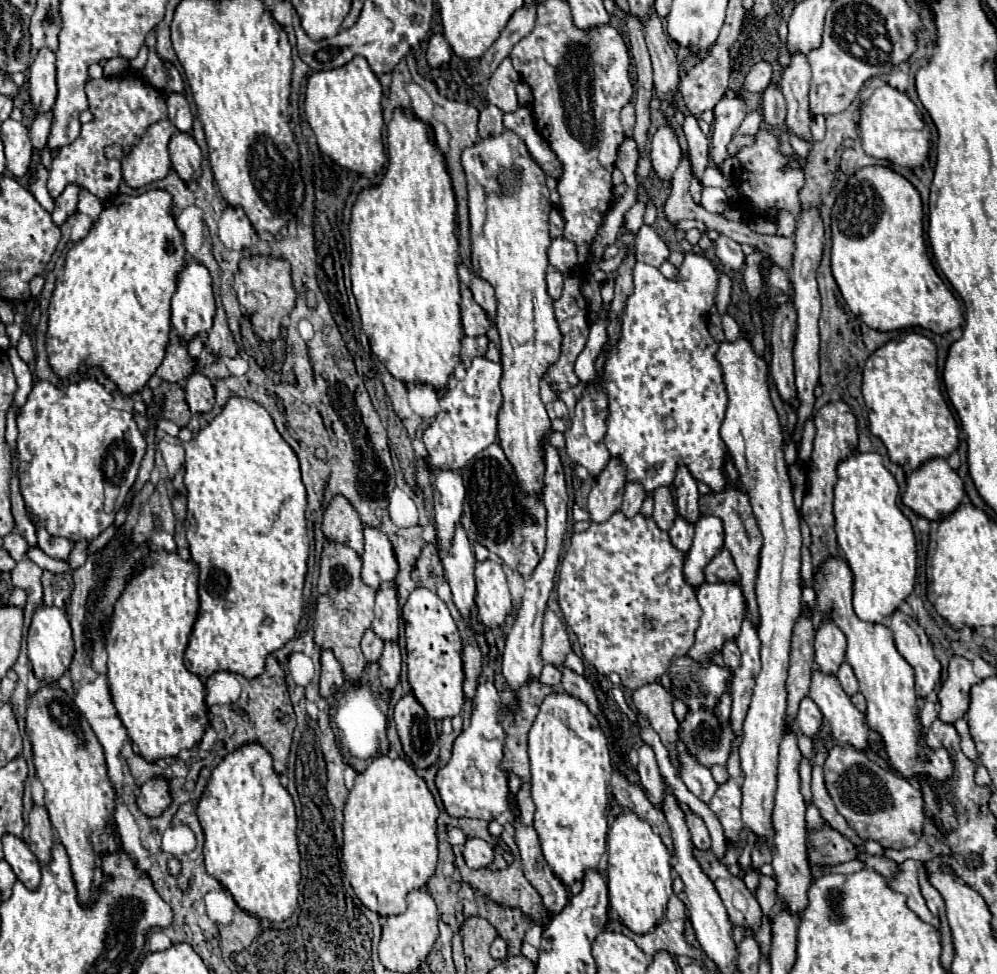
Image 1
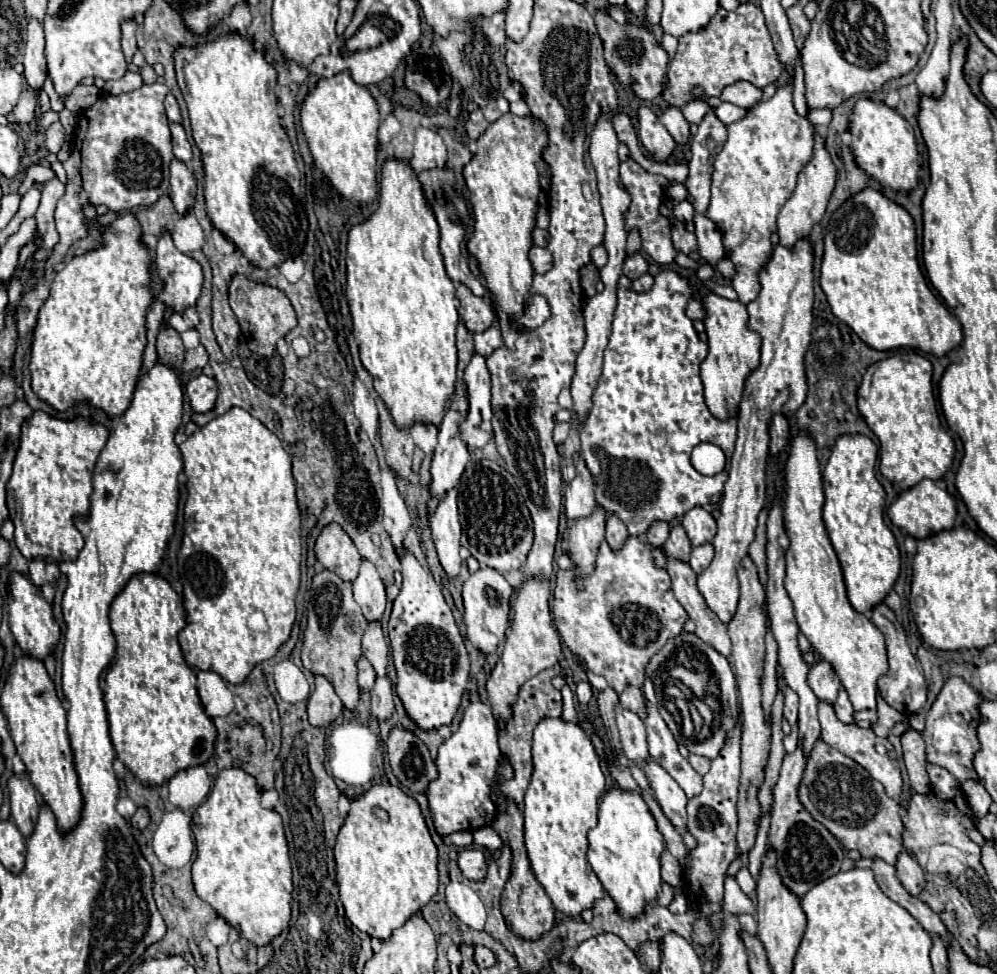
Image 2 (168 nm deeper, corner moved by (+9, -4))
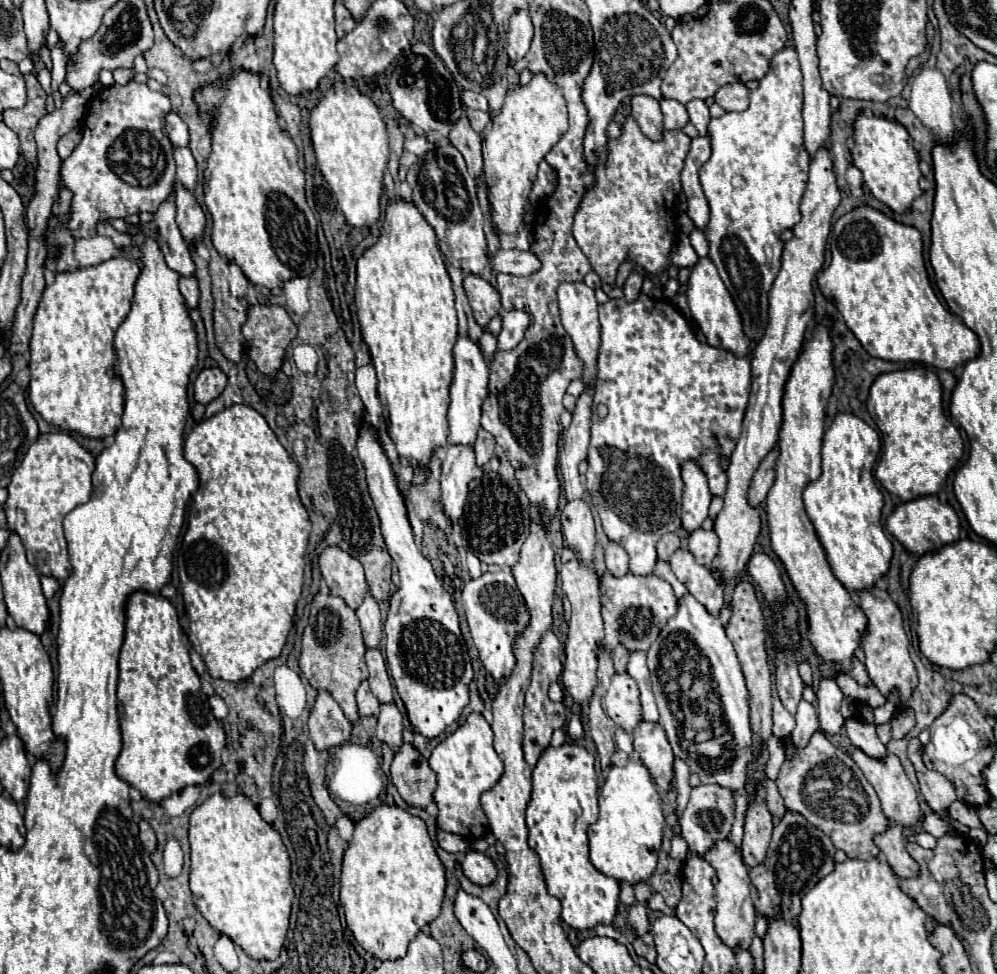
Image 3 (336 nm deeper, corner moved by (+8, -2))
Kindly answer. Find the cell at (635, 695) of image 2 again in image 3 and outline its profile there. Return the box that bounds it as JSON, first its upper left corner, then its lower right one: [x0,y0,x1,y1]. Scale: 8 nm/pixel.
[612,645,628,671]

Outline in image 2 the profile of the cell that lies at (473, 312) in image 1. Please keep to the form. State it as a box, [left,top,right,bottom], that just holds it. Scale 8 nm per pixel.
[457,285,495,333]

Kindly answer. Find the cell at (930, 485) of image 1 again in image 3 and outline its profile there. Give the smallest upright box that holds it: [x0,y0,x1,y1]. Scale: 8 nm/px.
[886,495,960,555]

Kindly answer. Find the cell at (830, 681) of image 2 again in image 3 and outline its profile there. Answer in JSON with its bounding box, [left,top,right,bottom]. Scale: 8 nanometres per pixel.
[816,679,844,737]

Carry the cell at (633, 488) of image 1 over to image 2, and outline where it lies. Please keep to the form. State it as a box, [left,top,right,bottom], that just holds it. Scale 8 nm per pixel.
[605,513,627,549]

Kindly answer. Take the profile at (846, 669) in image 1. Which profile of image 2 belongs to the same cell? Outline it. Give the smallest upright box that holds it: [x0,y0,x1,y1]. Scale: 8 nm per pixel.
[833,687,853,723]

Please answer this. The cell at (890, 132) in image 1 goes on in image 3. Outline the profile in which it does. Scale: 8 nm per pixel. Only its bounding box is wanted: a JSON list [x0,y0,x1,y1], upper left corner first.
[852,113,922,213]

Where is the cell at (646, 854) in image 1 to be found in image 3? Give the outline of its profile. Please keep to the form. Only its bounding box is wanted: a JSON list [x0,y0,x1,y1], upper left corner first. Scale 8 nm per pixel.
[588,755,664,885]

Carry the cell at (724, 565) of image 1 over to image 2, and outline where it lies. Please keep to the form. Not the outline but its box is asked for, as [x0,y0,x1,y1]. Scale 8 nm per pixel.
[689,543,715,575]

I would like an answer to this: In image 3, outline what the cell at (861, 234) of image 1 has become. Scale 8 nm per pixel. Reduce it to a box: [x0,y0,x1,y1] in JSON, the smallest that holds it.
[818,207,980,371]

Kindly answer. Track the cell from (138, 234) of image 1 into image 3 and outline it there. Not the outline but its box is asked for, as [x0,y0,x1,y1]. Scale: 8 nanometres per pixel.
[28,259,138,439]

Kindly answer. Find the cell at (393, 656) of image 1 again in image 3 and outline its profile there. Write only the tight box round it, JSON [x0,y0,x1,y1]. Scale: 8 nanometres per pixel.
[376,705,402,753]

